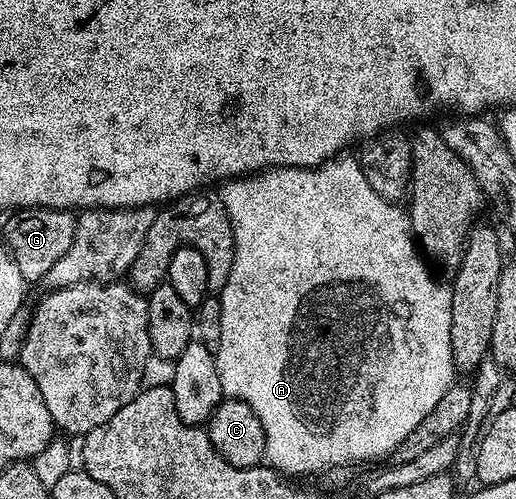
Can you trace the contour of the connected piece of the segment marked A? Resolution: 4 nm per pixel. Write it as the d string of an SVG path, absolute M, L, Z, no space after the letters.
M350 156L330 158L327 162L320 163L319 166L275 166L269 170L263 170L261 173L229 179L221 183L220 186L220 197L230 217L232 236L234 237L232 272L228 272L228 280L220 292L222 300L220 340L217 350L214 351L216 368L220 372L220 388L225 397L235 398L248 404L248 408L252 408L252 412L256 412L256 416L260 416L260 424L264 428L264 444L266 445L265 461L283 476L318 473L321 475L334 466L354 466L359 464L358 462L374 462L377 458L389 459L391 452L404 440L408 440L408 436L412 432L416 432L416 424L420 424L420 420L424 420L424 416L428 416L428 412L432 412L432 408L436 408L436 404L440 404L440 400L444 400L444 392L448 392L448 388L455 385L456 382L456 378L454 378L456 371L452 360L452 296L450 295L450 286L447 283L437 282L430 275L429 268L422 263L423 255L420 253L416 239L410 229L409 217L403 211L401 214L397 205L384 200L384 196L380 196L380 192L374 191L372 184L368 184L368 176L364 176L362 163L357 157L346 157Z

